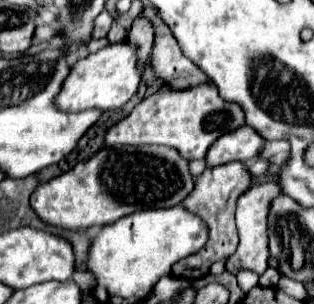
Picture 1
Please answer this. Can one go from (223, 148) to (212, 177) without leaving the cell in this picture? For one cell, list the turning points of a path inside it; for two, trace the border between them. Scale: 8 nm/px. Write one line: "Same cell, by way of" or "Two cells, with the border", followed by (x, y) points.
Two cells, with the border (206, 168), (222, 166), (223, 164), (228, 164), (229, 162), (234, 161), (244, 162), (247, 164)

